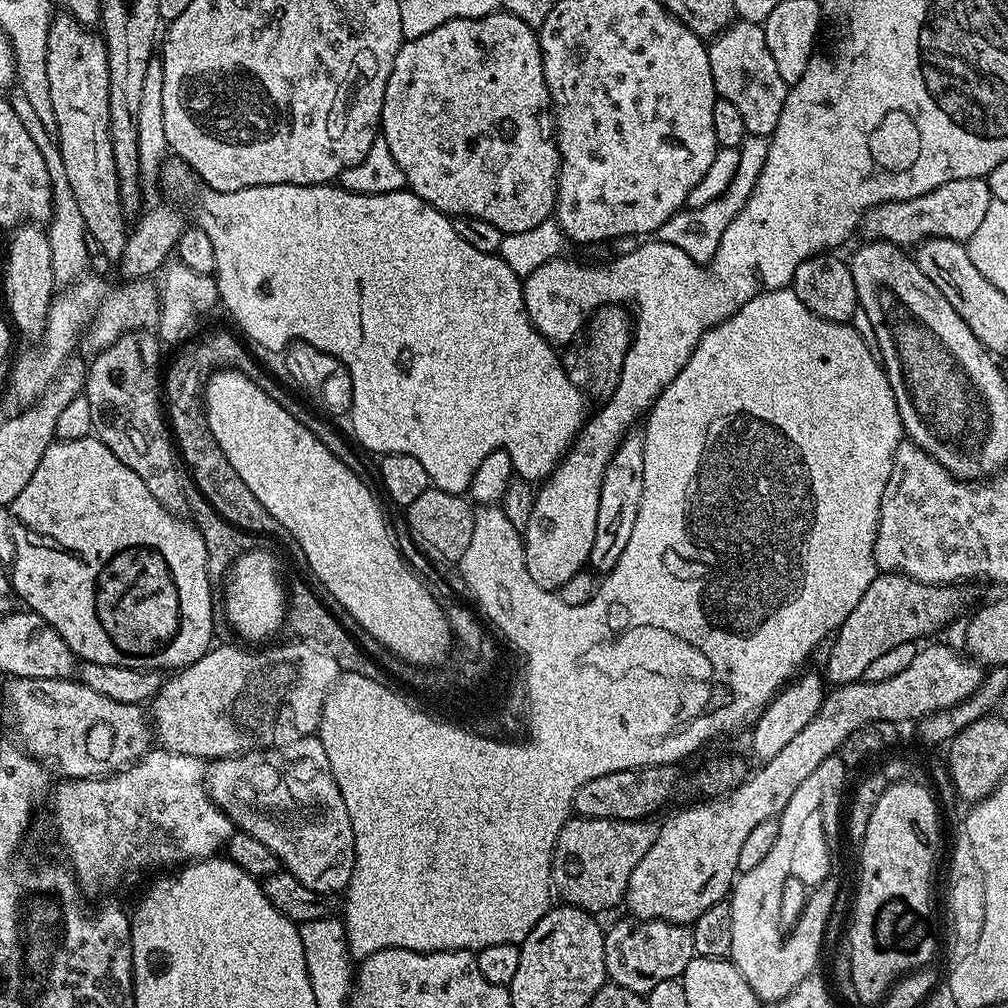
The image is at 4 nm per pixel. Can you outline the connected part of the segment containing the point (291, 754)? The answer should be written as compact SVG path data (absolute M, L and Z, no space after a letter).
M319 735L304 736L301 740L292 740L289 744L282 745L281 748L264 751L253 750L211 761L204 777L204 789L209 798L228 815L239 831L263 842L280 860L283 871L298 878L302 886L321 894L343 893L354 870L354 830L352 819L346 810L346 802L342 802L338 782L334 782L330 758L326 758L326 750Z

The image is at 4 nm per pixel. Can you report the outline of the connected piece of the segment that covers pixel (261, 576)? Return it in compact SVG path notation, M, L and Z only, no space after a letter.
M253 550L241 553L226 573L223 619L244 640L264 640L286 624L286 584L280 581L280 568L268 552Z

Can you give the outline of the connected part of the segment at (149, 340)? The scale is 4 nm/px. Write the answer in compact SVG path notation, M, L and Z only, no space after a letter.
M151 331L122 334L104 351L97 351L92 356L82 395L89 400L95 439L102 441L122 463L138 474L138 478L142 478L142 482L146 482L146 490L158 498L162 507L184 514L188 508L177 479L178 452L162 403L160 348L161 341Z

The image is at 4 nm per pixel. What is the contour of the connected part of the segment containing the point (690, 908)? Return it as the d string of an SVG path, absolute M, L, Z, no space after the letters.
M932 644L929 648L921 647L916 653L914 662L894 674L894 678L886 678L886 682L866 682L861 679L855 684L841 684L833 687L827 693L814 718L788 743L785 748L778 750L774 758L763 761L756 773L749 775L738 787L731 792L715 798L705 799L705 804L692 804L681 812L676 812L663 825L659 825L656 841L646 854L642 854L642 862L634 866L634 874L630 874L628 889L624 892L623 903L637 920L665 920L671 924L690 926L710 906L721 903L731 893L734 881L738 876L738 854L742 850L742 842L746 842L750 830L758 826L758 822L766 822L779 817L781 810L790 802L794 790L802 786L805 778L826 759L833 756L848 743L848 739L855 731L863 729L865 725L874 725L877 722L890 722L899 725L902 720L919 721L931 712L942 708L949 708L966 698L970 698L983 682L986 672L971 655L960 657L952 648L944 644Z

